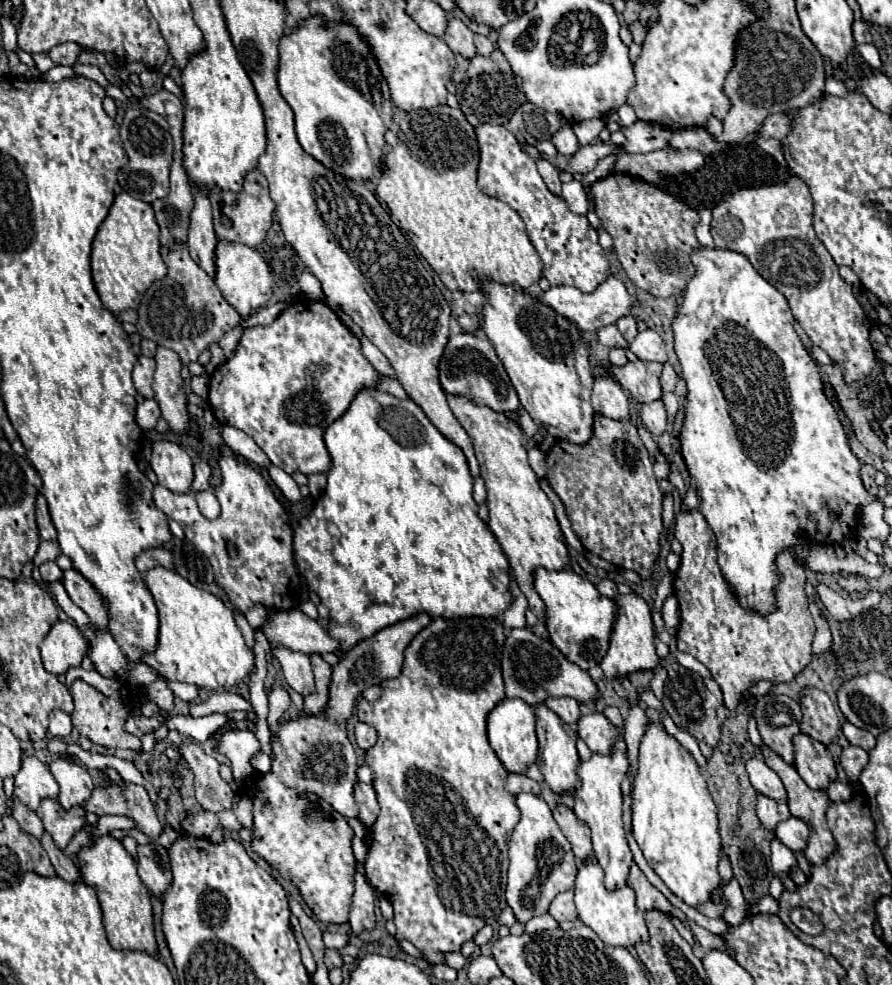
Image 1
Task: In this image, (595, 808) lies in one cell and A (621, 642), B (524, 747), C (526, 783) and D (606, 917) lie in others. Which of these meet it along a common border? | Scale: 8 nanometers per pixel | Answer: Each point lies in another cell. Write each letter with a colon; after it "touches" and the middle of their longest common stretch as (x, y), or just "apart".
A: apart
B: apart
C: apart
D: touches (603, 876)

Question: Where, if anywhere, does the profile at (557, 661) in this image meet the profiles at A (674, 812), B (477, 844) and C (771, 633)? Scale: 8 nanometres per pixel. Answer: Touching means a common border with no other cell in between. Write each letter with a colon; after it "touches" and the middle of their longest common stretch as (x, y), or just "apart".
A: apart
B: touches (501, 667)
C: apart

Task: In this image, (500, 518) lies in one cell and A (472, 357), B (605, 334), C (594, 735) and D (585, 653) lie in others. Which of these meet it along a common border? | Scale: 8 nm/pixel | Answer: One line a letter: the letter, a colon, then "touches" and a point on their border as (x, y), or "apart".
A: touches (479, 404)
B: apart
C: apart
D: touches (536, 590)

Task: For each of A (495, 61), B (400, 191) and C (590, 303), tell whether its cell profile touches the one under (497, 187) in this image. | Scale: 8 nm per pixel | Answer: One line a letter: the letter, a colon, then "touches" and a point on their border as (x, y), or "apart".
A: touches (493, 124)
B: touches (505, 203)
C: touches (579, 289)

